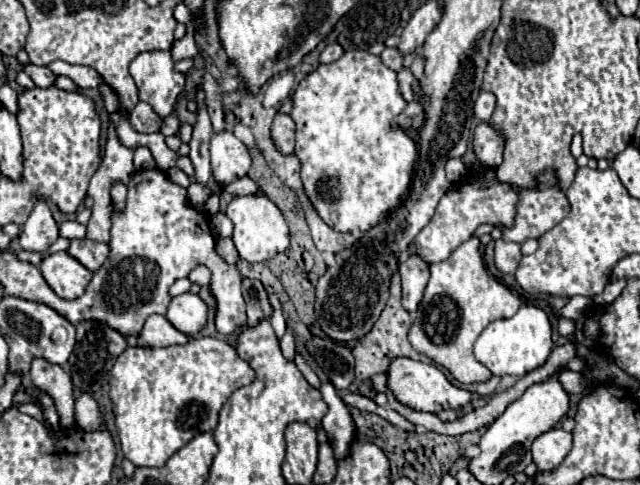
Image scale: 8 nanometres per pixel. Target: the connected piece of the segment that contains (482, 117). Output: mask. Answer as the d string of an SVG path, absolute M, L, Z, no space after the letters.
M480 92L476 104L474 104L474 116L480 120L480 122L488 122L492 112L494 112L494 106L496 106L496 96L494 94L488 94L488 92Z

